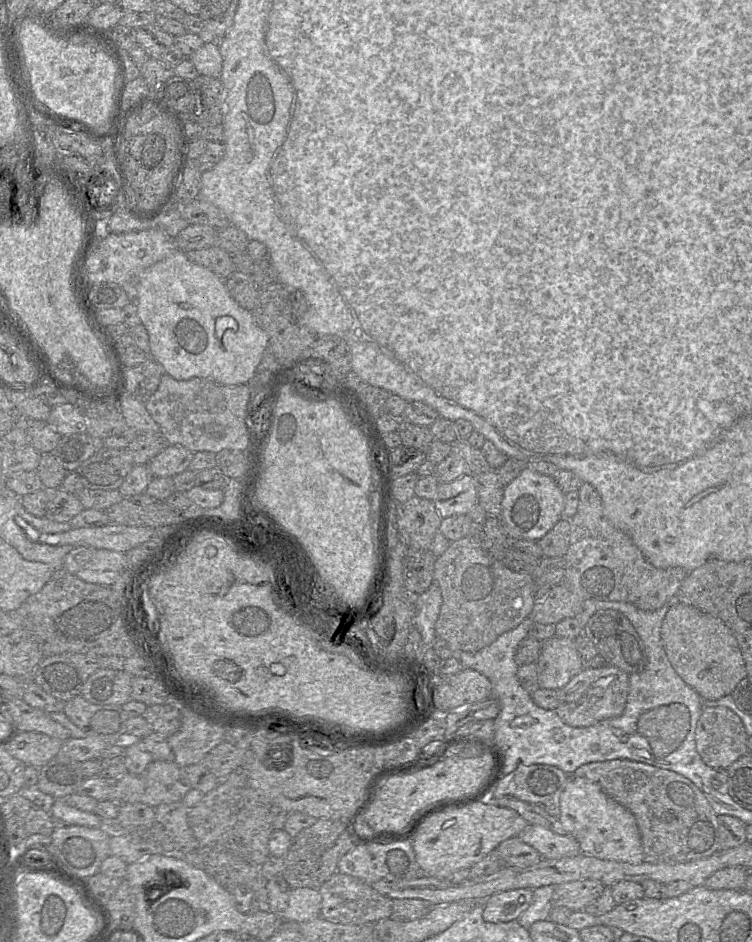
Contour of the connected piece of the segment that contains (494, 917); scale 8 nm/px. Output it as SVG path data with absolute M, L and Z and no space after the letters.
M520 888L491 895L484 901L482 917L486 922L516 920L532 903L533 889Z

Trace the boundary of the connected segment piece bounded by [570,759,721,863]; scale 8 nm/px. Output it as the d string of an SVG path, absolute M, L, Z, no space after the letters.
M615 759L581 765L570 776L598 784L634 815L647 861L690 862L721 849L718 816L695 784L678 773L629 759Z

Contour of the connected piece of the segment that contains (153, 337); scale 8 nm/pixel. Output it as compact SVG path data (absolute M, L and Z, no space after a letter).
M181 249L141 273L136 286L135 303L137 314L148 333L150 357L161 365L164 373L176 380L199 377L223 385L246 384L256 374L269 345L268 334L257 325L252 311L241 307L231 297L225 279L192 262Z

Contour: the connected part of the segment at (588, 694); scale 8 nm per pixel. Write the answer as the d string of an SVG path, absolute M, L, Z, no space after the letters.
M612 665L584 668L559 689L559 705L555 709L556 713L564 723L572 727L588 727L621 715L629 693L629 675Z

